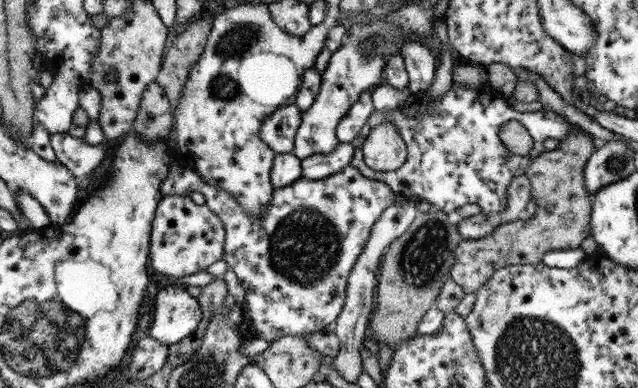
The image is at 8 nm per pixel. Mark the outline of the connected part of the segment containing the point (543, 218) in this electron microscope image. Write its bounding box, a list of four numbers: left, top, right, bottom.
[449,126,595,293]

